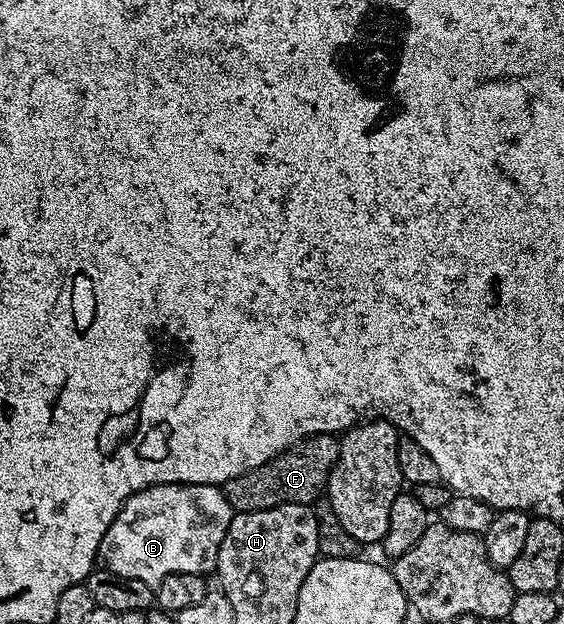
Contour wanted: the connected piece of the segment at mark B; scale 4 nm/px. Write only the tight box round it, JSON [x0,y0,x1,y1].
[100,485,235,586]

